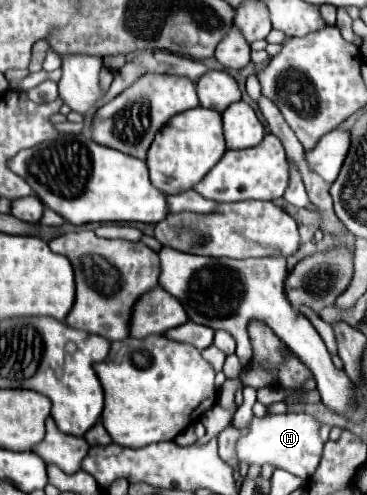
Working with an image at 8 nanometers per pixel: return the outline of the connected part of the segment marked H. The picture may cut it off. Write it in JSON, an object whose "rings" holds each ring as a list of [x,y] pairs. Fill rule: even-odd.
{"rings":[[[280,414],[280,416],[264,416],[252,418],[244,436],[236,442],[236,462],[238,466],[264,466],[270,464],[274,468],[288,470],[296,476],[310,478],[320,462],[322,440],[318,436],[318,420],[308,414]]]}

